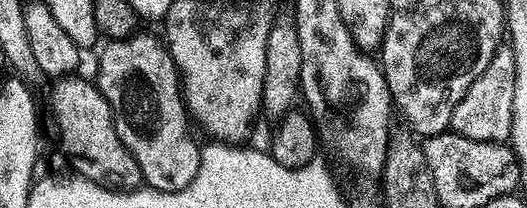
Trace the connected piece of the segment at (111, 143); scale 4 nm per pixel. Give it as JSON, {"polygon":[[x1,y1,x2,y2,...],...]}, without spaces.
{"polygon":[[79,76,60,77,51,89,51,117,59,128,59,145,75,168,72,170,107,189,126,191,140,188,144,184,141,167,137,167,137,159,133,159,125,143,121,143,121,135,117,135,115,117,105,95,101,95,94,80,86,81]]}

